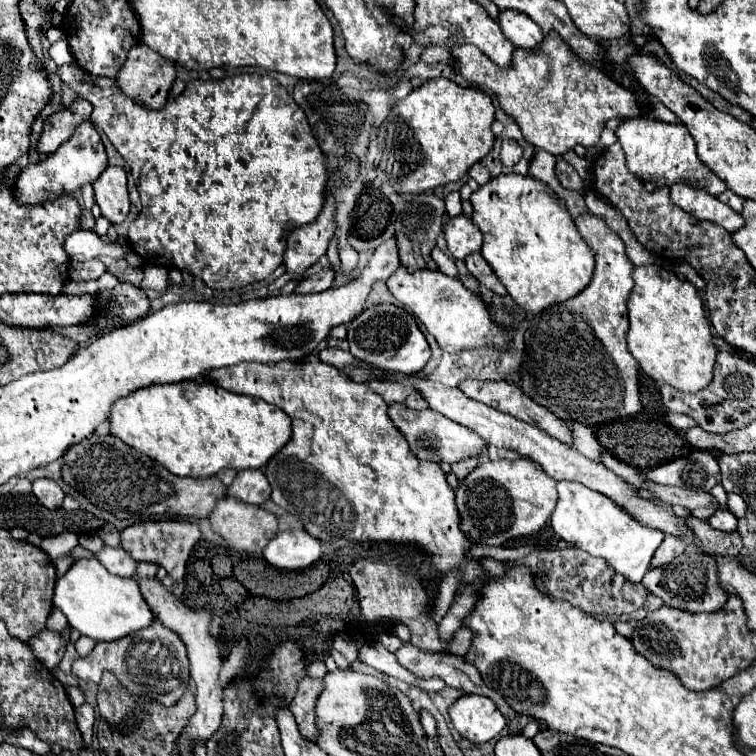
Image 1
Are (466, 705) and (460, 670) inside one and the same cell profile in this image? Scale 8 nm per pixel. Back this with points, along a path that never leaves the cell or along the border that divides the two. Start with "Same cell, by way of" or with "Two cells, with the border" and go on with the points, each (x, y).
Two cells, with the border (465, 694), (471, 693), (490, 697), (492, 701), (496, 702), (498, 709), (502, 712), (502, 715), (504, 715), (504, 717), (507, 719), (507, 722)

